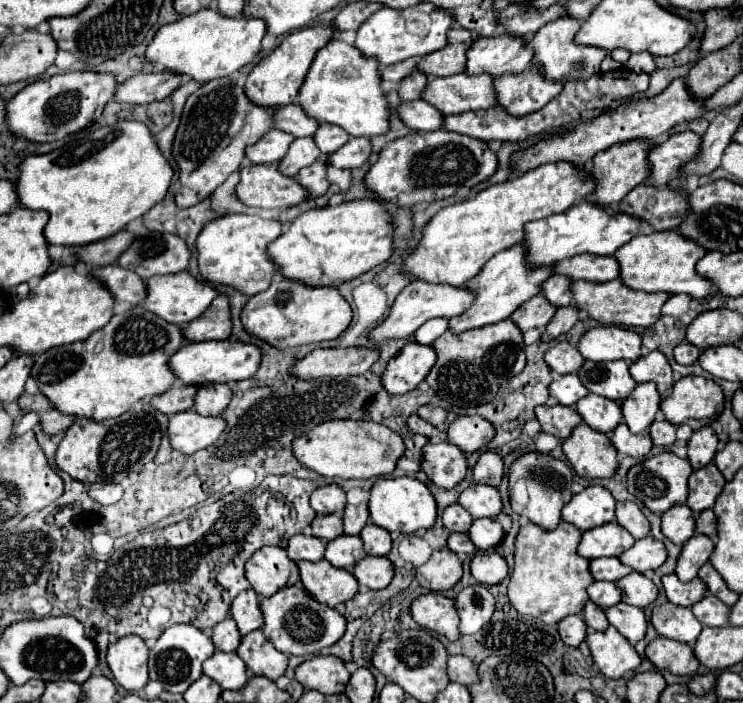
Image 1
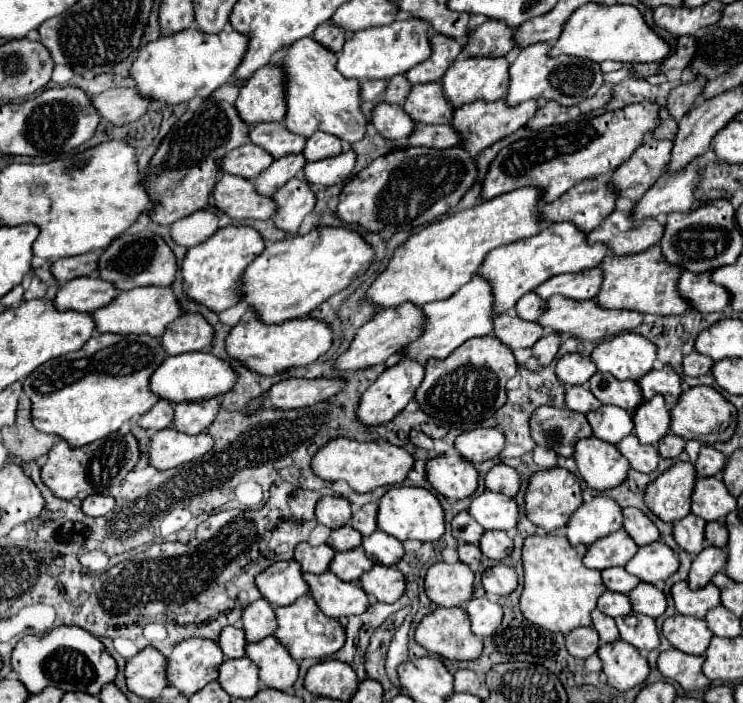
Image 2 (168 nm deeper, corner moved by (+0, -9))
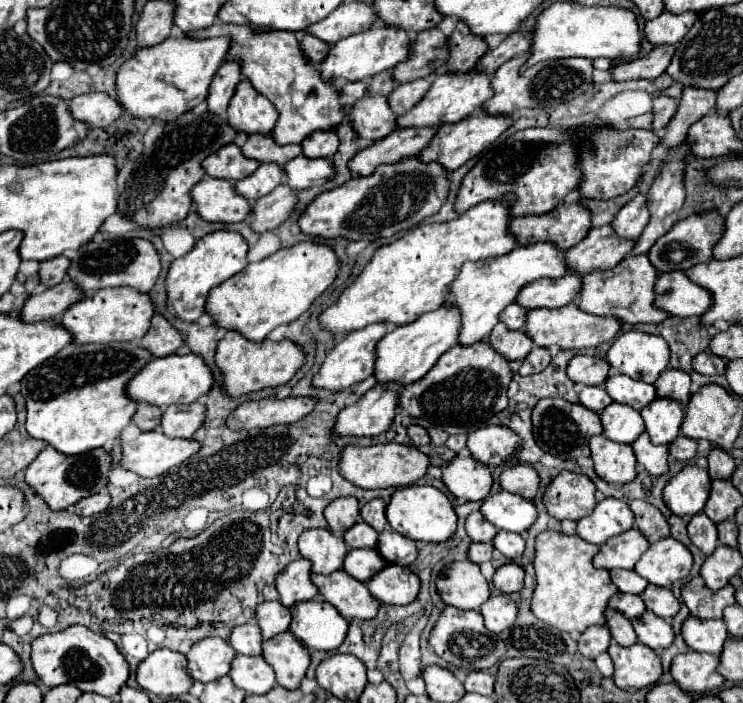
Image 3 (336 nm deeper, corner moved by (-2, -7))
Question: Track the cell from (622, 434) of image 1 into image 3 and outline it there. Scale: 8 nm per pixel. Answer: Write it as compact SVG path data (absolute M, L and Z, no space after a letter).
M642 432L642 436L638 436L638 440L632 444L632 450L636 454L636 460L652 474L652 476L660 476L664 472L668 472L668 446L654 446L646 432Z

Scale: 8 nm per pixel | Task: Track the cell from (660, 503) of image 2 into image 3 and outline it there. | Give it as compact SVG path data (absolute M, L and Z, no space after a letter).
M696 464L684 466L682 472L678 472L662 492L664 504L676 514L676 516L694 516L702 512L710 492L710 476L704 468L698 468Z

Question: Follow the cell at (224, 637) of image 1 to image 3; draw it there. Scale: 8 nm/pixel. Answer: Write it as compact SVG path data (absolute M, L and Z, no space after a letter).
M244 624L236 626L228 638L230 646L234 648L236 654L248 654L248 656L260 656L262 652L262 634L258 624Z

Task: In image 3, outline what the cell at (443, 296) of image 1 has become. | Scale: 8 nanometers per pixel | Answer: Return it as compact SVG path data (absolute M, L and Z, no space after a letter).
M370 324L358 332L346 334L326 356L324 364L320 366L318 374L314 376L312 384L318 388L328 388L328 390L342 390L350 388L368 376L374 374L374 364L376 364L376 344L382 340L382 336L388 332L386 324Z

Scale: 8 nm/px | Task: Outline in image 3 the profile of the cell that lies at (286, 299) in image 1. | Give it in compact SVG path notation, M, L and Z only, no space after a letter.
M228 330L224 338L218 342L216 350L216 364L224 372L224 382L226 382L226 392L230 396L240 396L240 394L250 394L268 386L278 386L286 384L306 362L306 354L300 344L292 340L246 340L240 332Z

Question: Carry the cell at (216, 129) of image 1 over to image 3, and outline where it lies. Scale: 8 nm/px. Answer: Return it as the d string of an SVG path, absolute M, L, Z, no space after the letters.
M190 110L168 122L162 136L156 140L152 154L140 158L126 178L124 190L118 196L118 212L146 228L170 226L184 220L192 208L190 190L204 178L200 162L220 146L234 142L236 136L236 128L212 112L196 114L196 110Z

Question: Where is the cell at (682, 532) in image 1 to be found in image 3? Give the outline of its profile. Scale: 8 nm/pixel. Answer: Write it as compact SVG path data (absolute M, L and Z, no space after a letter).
M696 514L688 522L688 538L692 540L694 546L698 546L708 556L718 546L716 524L706 514Z

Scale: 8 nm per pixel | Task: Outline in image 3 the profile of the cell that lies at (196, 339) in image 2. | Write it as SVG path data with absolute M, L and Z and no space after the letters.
M158 314L152 318L152 328L140 344L144 348L150 348L154 356L170 356L176 354L178 348L182 348L182 334L164 316Z

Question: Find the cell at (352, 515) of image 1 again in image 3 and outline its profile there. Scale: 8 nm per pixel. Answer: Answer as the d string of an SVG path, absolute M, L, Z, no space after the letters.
M376 498L376 500L370 500L366 502L362 508L360 508L360 516L366 524L370 524L376 532L382 532L384 526L386 526L386 516L384 516L384 510L386 510L386 504Z

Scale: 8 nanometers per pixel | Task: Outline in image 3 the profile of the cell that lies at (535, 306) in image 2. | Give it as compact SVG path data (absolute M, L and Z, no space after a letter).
M514 302L514 304L510 304L510 308L506 308L506 312L502 312L502 322L512 330L524 330L526 314L528 314L528 310Z

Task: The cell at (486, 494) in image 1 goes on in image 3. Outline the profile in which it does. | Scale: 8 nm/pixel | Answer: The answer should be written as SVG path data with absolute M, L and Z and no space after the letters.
M506 490L488 496L482 502L480 512L498 530L508 530L508 532L528 530L538 514L536 506L530 500L524 500L522 496L510 494Z

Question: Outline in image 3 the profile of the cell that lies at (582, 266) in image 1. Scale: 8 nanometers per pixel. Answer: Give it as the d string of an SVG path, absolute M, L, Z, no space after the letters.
M572 272L562 280L536 280L518 294L518 304L532 308L562 308L578 298L582 292L582 276Z

